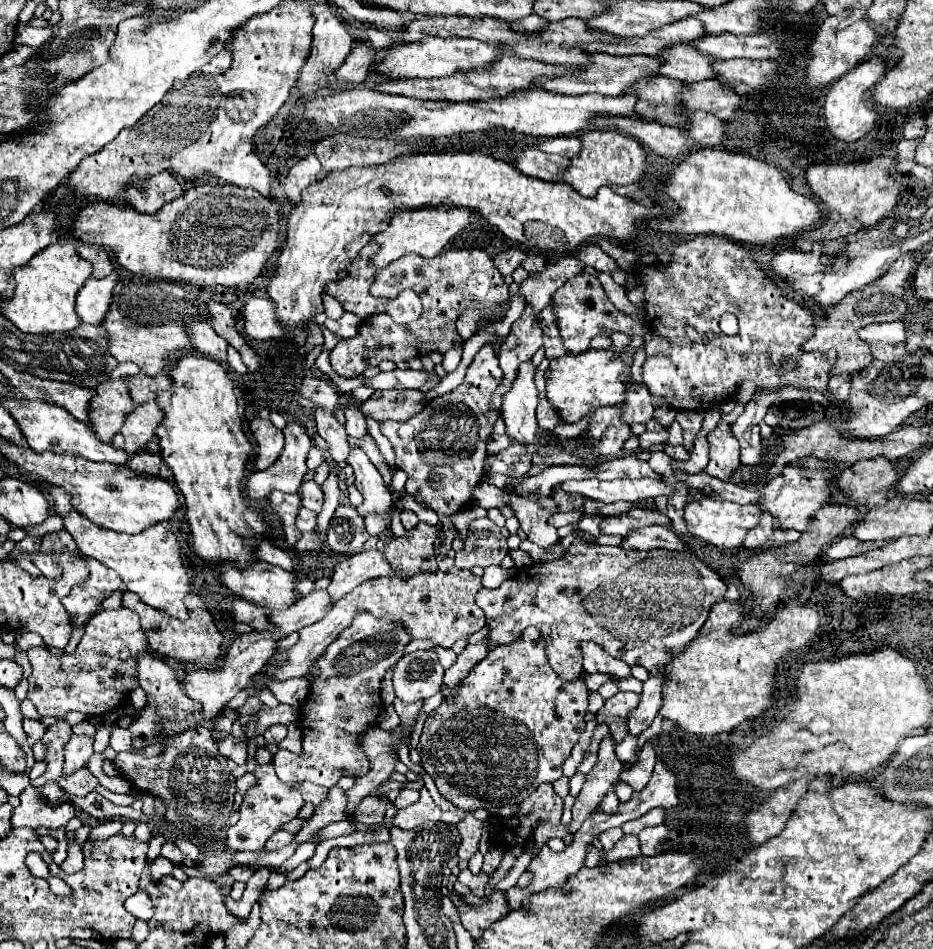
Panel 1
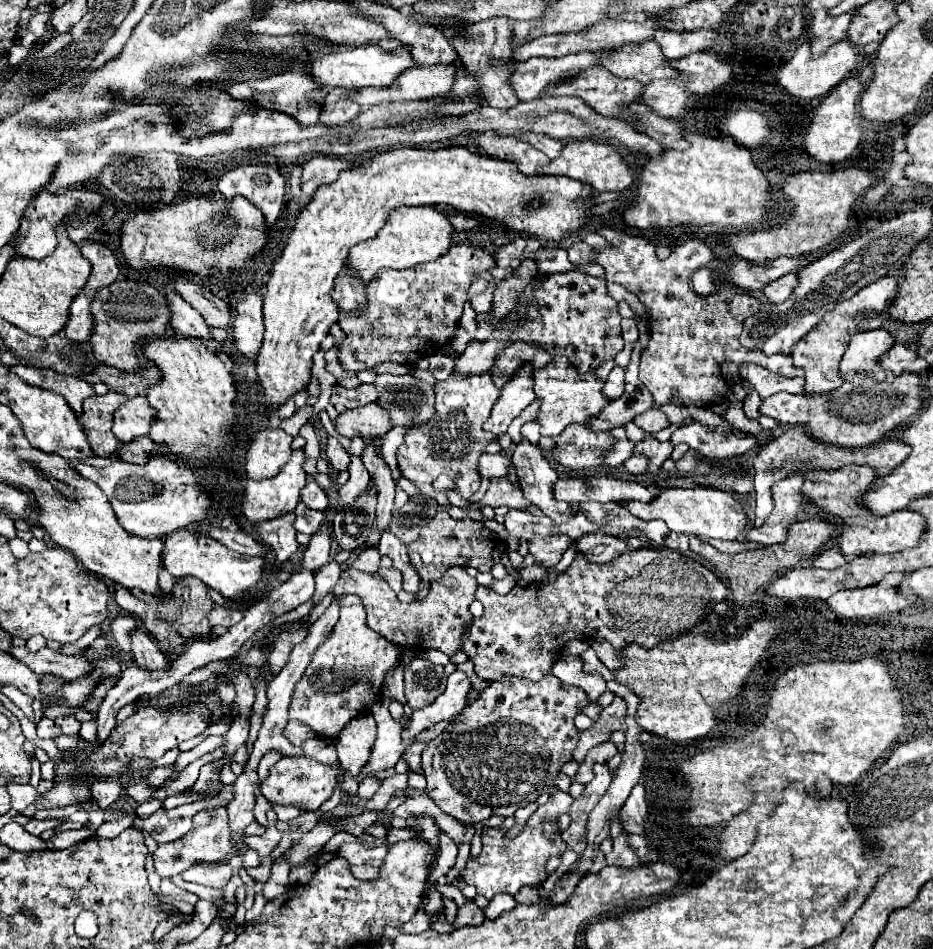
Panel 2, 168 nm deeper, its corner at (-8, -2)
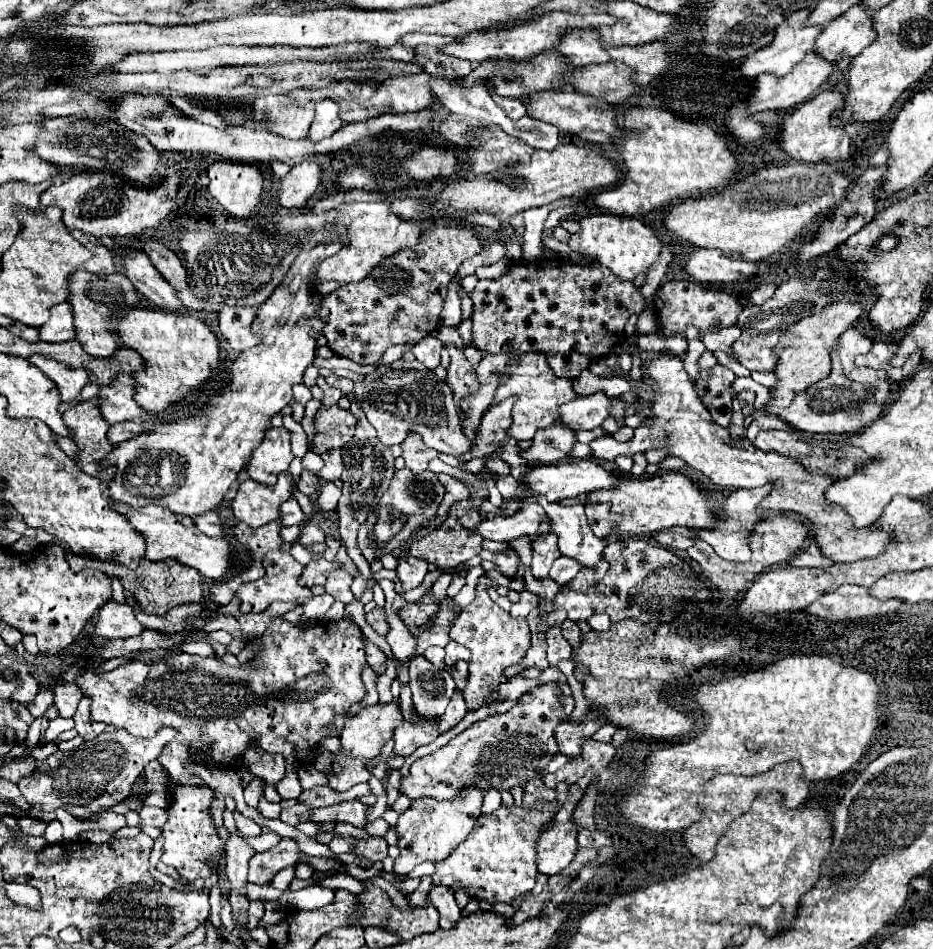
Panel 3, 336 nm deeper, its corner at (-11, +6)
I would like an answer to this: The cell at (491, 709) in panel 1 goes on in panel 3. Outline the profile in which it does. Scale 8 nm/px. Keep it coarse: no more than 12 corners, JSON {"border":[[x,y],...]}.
{"border":[[557,683],[417,759],[401,793],[503,793],[559,753]]}

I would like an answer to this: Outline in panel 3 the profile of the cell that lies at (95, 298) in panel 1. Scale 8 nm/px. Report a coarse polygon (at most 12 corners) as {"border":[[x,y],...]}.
{"border":[[71,303],[51,307],[49,321],[39,329],[41,341],[75,339]]}

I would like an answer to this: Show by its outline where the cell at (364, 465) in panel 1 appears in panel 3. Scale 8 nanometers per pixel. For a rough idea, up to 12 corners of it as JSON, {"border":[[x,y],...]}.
{"border":[[409,553],[399,557],[397,575],[403,591],[417,587],[427,561]]}

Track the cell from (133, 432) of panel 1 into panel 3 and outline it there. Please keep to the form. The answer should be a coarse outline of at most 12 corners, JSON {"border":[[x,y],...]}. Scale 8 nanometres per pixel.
{"border":[[121,373],[101,387],[101,411],[109,425],[141,417],[135,379]]}

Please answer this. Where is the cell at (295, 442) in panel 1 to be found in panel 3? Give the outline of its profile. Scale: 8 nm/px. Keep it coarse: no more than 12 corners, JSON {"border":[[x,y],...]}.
{"border":[[281,473],[275,487],[247,479],[233,515],[249,527],[279,517],[295,481]]}

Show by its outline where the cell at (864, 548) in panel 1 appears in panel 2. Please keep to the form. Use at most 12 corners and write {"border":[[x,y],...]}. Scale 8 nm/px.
{"border":[[838,545],[812,559],[816,569],[838,569],[854,557],[842,555]]}

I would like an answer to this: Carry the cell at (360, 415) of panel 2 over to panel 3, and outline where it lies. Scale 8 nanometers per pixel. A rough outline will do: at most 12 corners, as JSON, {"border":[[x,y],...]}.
{"border":[[339,405],[315,415],[311,451],[341,449],[351,441],[357,417]]}

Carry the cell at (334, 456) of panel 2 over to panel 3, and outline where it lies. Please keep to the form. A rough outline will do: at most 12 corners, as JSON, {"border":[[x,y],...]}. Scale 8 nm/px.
{"border":[[341,449],[325,451],[325,467],[319,471],[323,481],[339,479],[343,465]]}

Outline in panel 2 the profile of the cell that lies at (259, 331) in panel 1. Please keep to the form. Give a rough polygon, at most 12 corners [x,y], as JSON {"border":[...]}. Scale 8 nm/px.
{"border":[[250,293],[236,307],[230,337],[240,355],[262,345],[262,297]]}

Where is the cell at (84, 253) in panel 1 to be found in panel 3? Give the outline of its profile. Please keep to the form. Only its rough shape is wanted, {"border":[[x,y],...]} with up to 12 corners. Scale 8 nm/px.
{"border":[[79,235],[93,253],[83,269],[95,275],[113,273],[113,251],[91,235]]}

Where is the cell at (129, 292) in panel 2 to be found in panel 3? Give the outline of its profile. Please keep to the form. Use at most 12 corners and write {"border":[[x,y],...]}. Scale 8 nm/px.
{"border":[[121,273],[71,275],[77,341],[93,357],[119,351],[111,321],[141,307]]}

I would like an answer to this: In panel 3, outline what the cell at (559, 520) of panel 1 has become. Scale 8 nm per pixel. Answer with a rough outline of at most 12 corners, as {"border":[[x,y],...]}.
{"border":[[531,501],[511,517],[481,521],[491,541],[537,535],[547,513]]}

